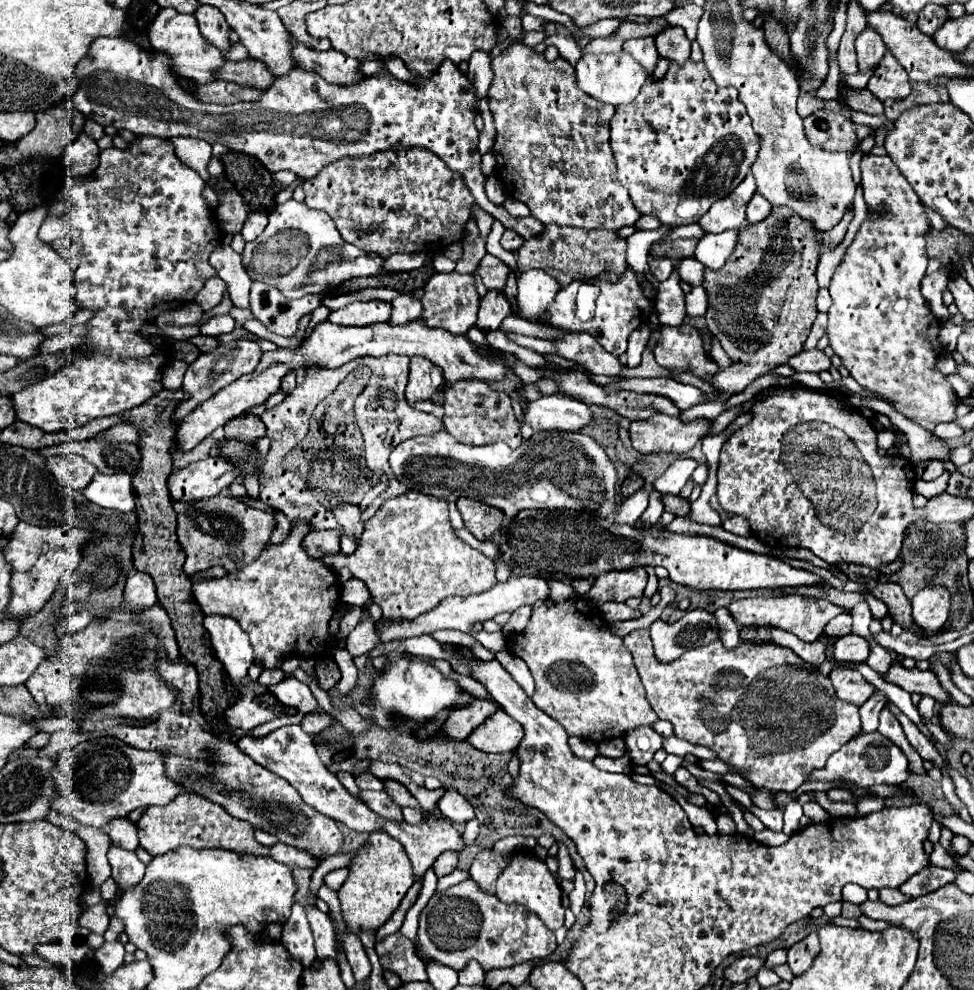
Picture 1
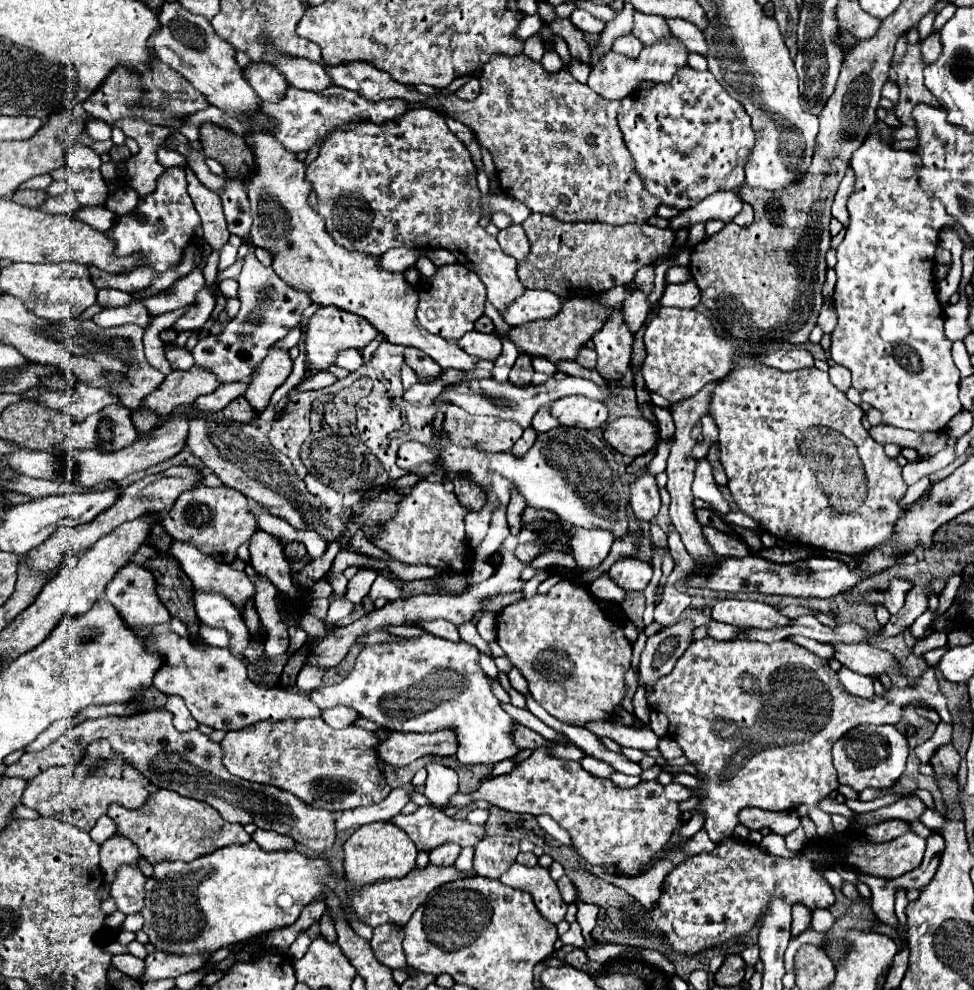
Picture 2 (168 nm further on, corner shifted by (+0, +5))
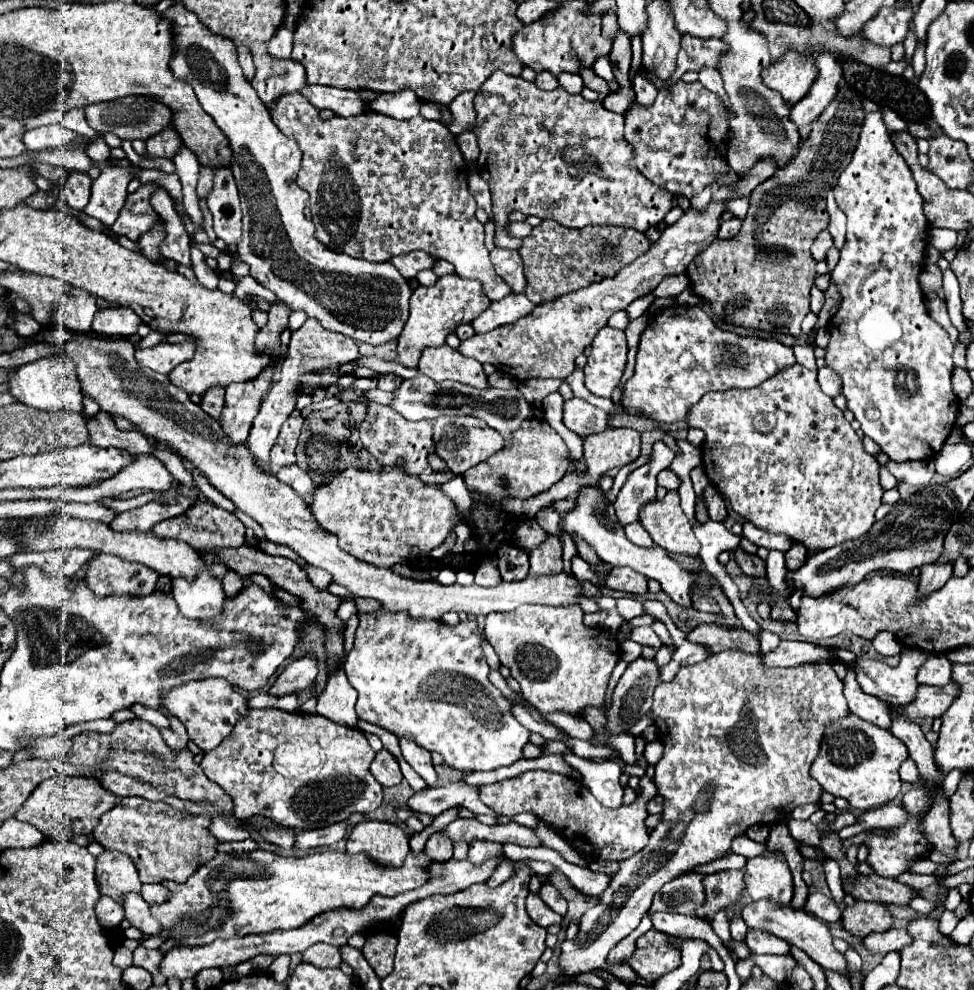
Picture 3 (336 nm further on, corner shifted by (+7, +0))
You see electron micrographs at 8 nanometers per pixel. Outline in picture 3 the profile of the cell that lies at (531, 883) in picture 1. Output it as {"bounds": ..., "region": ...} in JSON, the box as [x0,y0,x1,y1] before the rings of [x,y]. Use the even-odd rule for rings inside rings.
{"bounds":[527,893,563,927],"region":[[[529,893],[529,895],[527,895],[527,913],[529,913],[529,917],[531,917],[537,925],[541,925],[541,927],[549,927],[549,925],[553,925],[553,923],[561,923],[561,921],[563,921],[561,915],[557,915],[555,911],[551,911],[551,909],[543,903],[543,899],[539,897],[539,893]]]}

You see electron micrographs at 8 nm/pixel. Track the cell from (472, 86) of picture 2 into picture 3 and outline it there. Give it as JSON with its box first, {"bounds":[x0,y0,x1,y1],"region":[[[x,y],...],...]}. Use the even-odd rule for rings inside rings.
{"bounds":[449,91,475,135],"region":[[[465,91],[465,93],[457,95],[457,99],[453,99],[453,103],[449,105],[449,109],[453,113],[453,119],[455,119],[453,127],[449,127],[449,131],[453,135],[459,135],[459,133],[471,129],[467,125],[473,125],[473,121],[475,121],[473,97],[475,97],[475,91]]]}

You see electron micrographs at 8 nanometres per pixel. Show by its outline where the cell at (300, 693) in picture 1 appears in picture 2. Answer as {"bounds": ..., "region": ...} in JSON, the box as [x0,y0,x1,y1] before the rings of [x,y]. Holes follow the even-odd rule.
{"bounds":[312,634,520,764],"region":[[[434,634],[364,646],[346,680],[314,690],[312,700],[322,710],[346,704],[388,730],[436,732],[448,728],[456,734],[458,762],[498,764],[520,752],[512,738],[516,722],[502,710],[478,658],[480,650],[476,646],[464,640],[444,640]]]}

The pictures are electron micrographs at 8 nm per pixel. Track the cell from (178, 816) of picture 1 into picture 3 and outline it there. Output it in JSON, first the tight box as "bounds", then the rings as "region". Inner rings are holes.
{"bounds":[93,797,221,883],"region":[[[123,797],[117,807],[101,815],[99,825],[93,829],[93,837],[105,849],[117,849],[129,855],[143,883],[159,883],[163,879],[171,879],[179,883],[179,881],[185,881],[189,875],[193,875],[199,865],[209,863],[217,855],[217,845],[221,841],[209,831],[209,825],[211,825],[209,815],[189,815],[189,813],[177,811],[175,807],[169,807],[167,803],[153,803],[141,797]]]}

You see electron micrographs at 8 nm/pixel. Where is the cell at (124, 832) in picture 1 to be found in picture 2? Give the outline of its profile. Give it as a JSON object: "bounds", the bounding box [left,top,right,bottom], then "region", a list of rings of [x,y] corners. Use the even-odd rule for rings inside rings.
{"bounds":[100,836,140,884],"region":[[[112,836],[110,840],[106,840],[100,846],[100,868],[102,868],[104,880],[108,884],[112,884],[114,874],[120,866],[124,866],[124,864],[138,866],[138,860],[140,860],[138,846],[132,844],[128,838]]]}

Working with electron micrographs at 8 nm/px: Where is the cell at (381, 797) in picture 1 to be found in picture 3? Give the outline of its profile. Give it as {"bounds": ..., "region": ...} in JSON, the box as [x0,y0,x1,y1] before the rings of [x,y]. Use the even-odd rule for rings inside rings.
{"bounds":[201,709,383,831],"region":[[[253,709],[237,723],[233,733],[225,737],[219,747],[205,753],[201,767],[211,781],[221,785],[231,795],[237,819],[265,815],[283,827],[303,831],[327,827],[347,819],[351,813],[371,813],[381,805],[383,787],[369,773],[373,757],[375,751],[359,729],[337,725],[321,715]]]}

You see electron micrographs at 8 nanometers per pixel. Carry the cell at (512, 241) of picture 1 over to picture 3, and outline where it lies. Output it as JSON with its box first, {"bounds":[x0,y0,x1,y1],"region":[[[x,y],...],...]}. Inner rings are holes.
{"bounds":[491,247,525,293],"region":[[[495,247],[491,251],[491,261],[495,265],[495,271],[511,285],[513,293],[523,293],[525,275],[523,275],[523,259],[519,251]]]}

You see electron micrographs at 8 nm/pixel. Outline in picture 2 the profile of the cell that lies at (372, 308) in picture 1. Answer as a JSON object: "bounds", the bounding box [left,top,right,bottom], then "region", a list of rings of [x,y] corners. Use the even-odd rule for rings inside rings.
{"bounds":[304,306,378,378],"region":[[[334,306],[318,308],[306,324],[306,348],[304,348],[306,350],[306,374],[304,374],[304,378],[314,376],[314,374],[334,366],[340,350],[348,350],[348,348],[362,350],[376,336],[378,336],[376,330],[372,330],[372,326],[368,326],[368,322],[364,322],[364,318],[356,318],[356,314],[344,314],[344,310],[336,310]]]}

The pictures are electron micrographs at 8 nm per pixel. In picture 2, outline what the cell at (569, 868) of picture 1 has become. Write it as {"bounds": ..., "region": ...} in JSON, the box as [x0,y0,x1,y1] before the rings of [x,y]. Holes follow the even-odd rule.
{"bounds":[576,900,598,946],"region":[[[576,900],[576,906],[578,906],[578,916],[576,916],[576,922],[580,924],[582,928],[582,934],[584,934],[584,940],[588,946],[594,946],[594,940],[590,938],[590,932],[592,928],[596,926],[596,916],[598,916],[598,906],[586,906],[584,902]]]}

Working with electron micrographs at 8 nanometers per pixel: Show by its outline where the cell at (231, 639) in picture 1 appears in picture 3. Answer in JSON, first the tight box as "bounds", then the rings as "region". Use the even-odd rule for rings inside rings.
{"bounds":[171,573,225,621],"region":[[[209,573],[197,575],[193,583],[187,579],[175,579],[171,595],[181,615],[199,621],[209,621],[221,615],[221,607],[225,603],[225,591],[219,579],[213,579]]]}

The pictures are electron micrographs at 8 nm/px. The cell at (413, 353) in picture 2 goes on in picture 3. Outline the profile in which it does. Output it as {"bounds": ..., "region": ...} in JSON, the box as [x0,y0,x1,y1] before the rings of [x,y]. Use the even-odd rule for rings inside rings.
{"bounds":[397,275,491,369],"region":[[[443,275],[431,287],[419,285],[413,291],[413,297],[410,299],[410,314],[403,333],[399,337],[399,347],[397,347],[399,359],[397,361],[403,367],[417,369],[417,361],[421,357],[423,347],[441,347],[441,345],[445,345],[443,339],[449,333],[453,333],[459,327],[459,323],[471,323],[475,317],[479,317],[489,307],[489,303],[491,301],[481,291],[481,283],[461,279],[457,275]]]}

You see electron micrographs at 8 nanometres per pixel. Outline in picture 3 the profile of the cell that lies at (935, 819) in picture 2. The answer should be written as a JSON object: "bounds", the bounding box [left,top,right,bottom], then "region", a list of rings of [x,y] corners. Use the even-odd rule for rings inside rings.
{"bounds":[837,803,911,839],"region":[[[887,803],[887,805],[881,805],[877,809],[871,809],[871,811],[863,811],[859,815],[859,821],[855,825],[849,825],[843,827],[837,835],[841,839],[849,839],[861,831],[867,831],[867,829],[875,829],[875,827],[881,827],[881,829],[891,829],[891,827],[899,827],[903,823],[907,823],[911,819],[911,813],[905,811],[901,805],[893,805],[893,803]]]}

